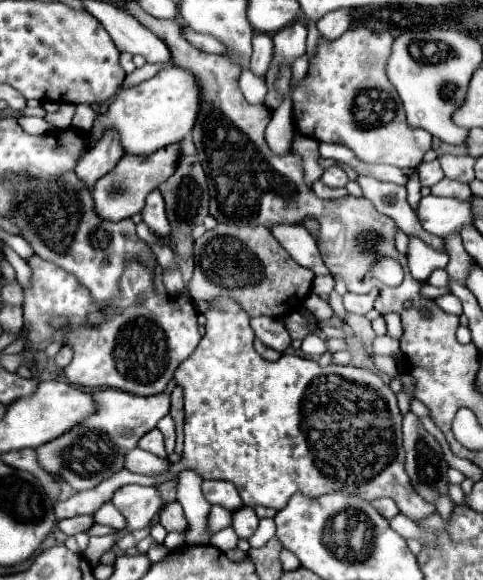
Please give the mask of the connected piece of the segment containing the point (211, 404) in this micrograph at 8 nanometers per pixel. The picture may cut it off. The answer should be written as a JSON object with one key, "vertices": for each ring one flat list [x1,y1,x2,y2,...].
{"vertices":[[224,297,210,301,206,315,206,335,198,343,198,349,188,357,174,373,178,385,184,387,184,453,178,463,172,463,172,477,144,477,122,469,102,481,98,487,80,491,66,501,56,501,56,519,68,519,76,515,90,515,102,503,112,499,112,493,128,483,160,485,176,479,182,471,196,471,202,479,224,479,236,485,244,505,282,509,288,499,300,491,306,497,320,497,324,493,346,493,360,497,392,497,400,507,400,513,410,519,422,519,434,513,434,505,428,505,410,483,404,469,402,447,402,413,398,409,392,389,370,369,352,365,328,365,320,367,312,359,298,355,282,355,276,363,262,359,254,349,255,333,250,327,250,315]]}

